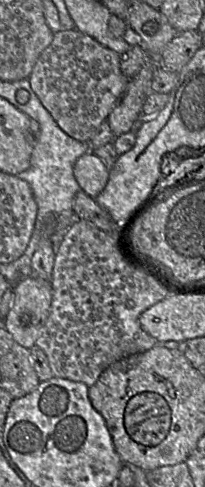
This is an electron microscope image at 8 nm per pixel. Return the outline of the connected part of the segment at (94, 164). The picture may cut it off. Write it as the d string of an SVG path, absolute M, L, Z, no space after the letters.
M89 150L76 161L73 173L80 189L95 199L104 190L110 170Z

